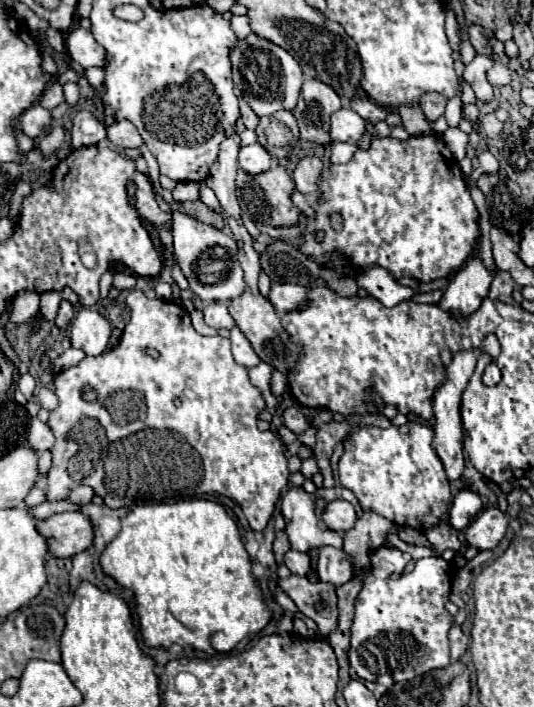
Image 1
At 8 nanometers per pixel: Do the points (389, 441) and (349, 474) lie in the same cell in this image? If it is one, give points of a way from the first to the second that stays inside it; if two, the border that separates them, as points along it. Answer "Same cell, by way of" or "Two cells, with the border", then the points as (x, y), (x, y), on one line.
Same cell, by way of (374, 462), (368, 469)

